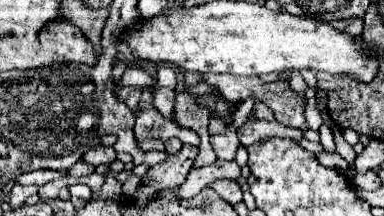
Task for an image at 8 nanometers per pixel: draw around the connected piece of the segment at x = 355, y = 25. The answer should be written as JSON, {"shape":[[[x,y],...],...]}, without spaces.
{"shape":[[[347,19],[347,21],[335,21],[335,23],[331,23],[331,25],[335,25],[337,29],[341,29],[341,31],[345,31],[345,33],[349,33],[349,35],[361,35],[361,31],[363,31],[363,19]]]}

